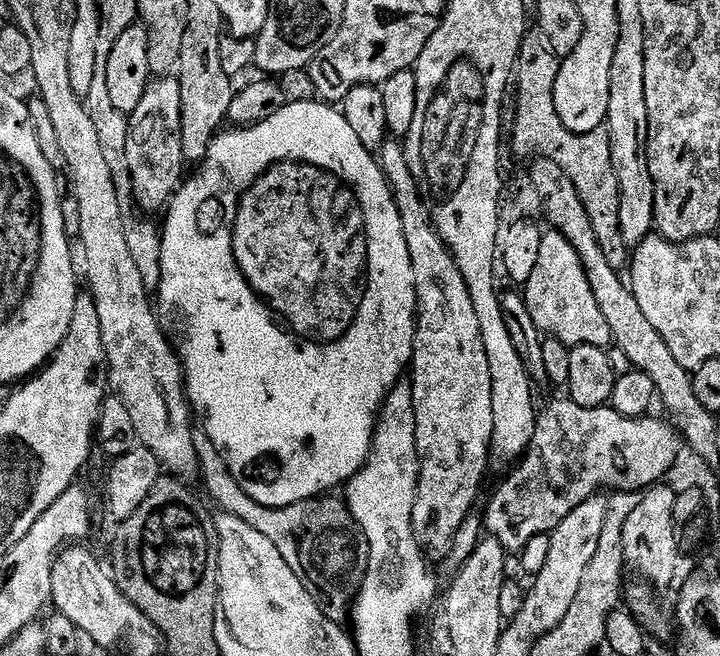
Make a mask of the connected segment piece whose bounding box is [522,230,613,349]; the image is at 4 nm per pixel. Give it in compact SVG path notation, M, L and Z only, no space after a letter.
M559 230L544 232L538 262L523 285L522 295L541 333L569 346L593 344L607 349L613 343L610 322L606 322L602 306L598 306L598 298L594 296L578 250Z

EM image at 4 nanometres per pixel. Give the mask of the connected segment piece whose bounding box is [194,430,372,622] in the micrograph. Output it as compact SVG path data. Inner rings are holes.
M204 431L196 432L194 446L200 459L199 479L204 479L205 490L221 504L219 507L223 511L242 518L244 522L254 526L262 534L266 534L278 546L278 552L286 558L289 566L300 573L304 583L311 588L313 596L320 601L320 606L324 609L325 614L337 622L343 621L349 615L352 605L356 602L356 595L360 593L360 588L364 585L364 579L368 573L368 563L372 557L368 552L366 534L354 518L352 511L349 510L347 503L343 499L335 500L335 495L325 494L316 497L315 500L294 502L285 508L267 508L254 502L254 498L250 498L246 494L246 490L242 490L240 481L232 477L222 454L218 454L214 442L210 442L210 438Z

